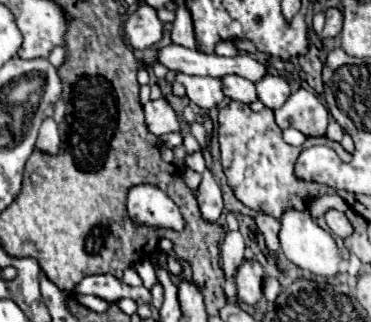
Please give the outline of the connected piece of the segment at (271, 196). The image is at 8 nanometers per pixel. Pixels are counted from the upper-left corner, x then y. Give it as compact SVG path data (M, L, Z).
M230 100L218 112L218 142L222 152L222 168L234 196L244 206L252 210L262 210L274 218L282 218L282 214L290 208L306 210L308 198L330 192L328 186L318 182L298 182L294 174L294 164L298 160L298 154L306 150L306 146L312 146L314 142L326 144L336 150L342 162L352 158L338 142L332 142L326 136L308 138L304 146L294 148L282 140L282 130L276 124L272 110L264 108L262 112L252 112L248 104L236 102L236 100Z

